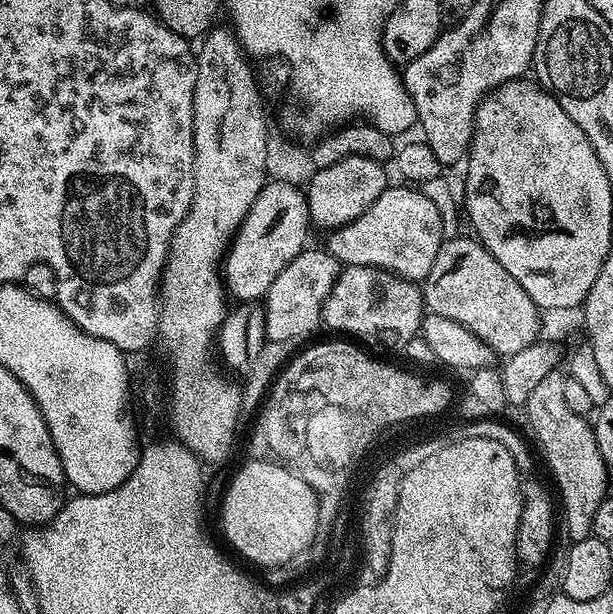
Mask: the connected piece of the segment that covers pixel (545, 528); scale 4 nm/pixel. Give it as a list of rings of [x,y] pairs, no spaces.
[[[488,419],[484,423],[472,422],[466,429],[469,437],[483,437],[484,439],[494,439],[498,443],[502,443],[502,447],[506,447],[506,451],[510,451],[510,455],[514,459],[517,471],[520,472],[522,478],[522,496],[524,498],[524,506],[522,507],[522,515],[518,523],[518,535],[516,536],[516,560],[521,566],[524,565],[528,569],[539,570],[551,558],[554,552],[552,540],[556,537],[556,525],[558,529],[558,513],[552,510],[552,501],[554,505],[554,497],[547,493],[540,486],[540,481],[536,478],[536,465],[532,462],[532,453],[528,450],[528,445],[511,429],[508,425],[503,425],[500,419]]]

